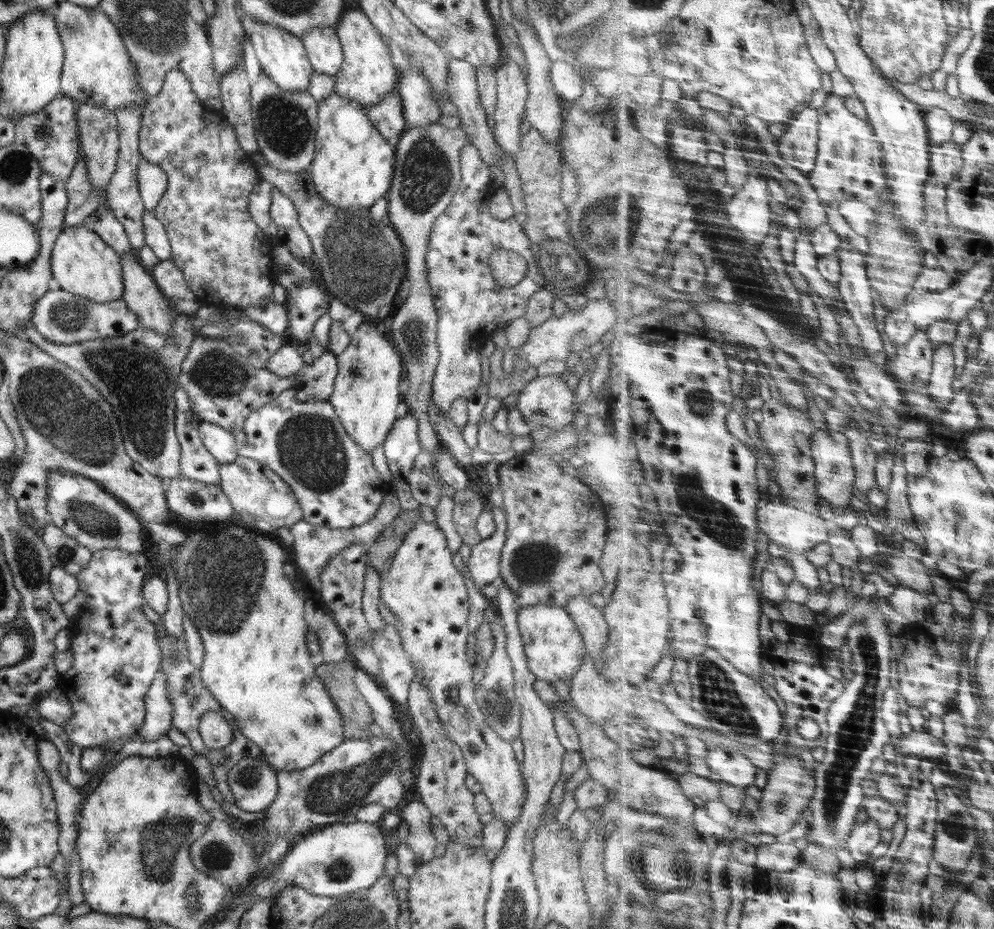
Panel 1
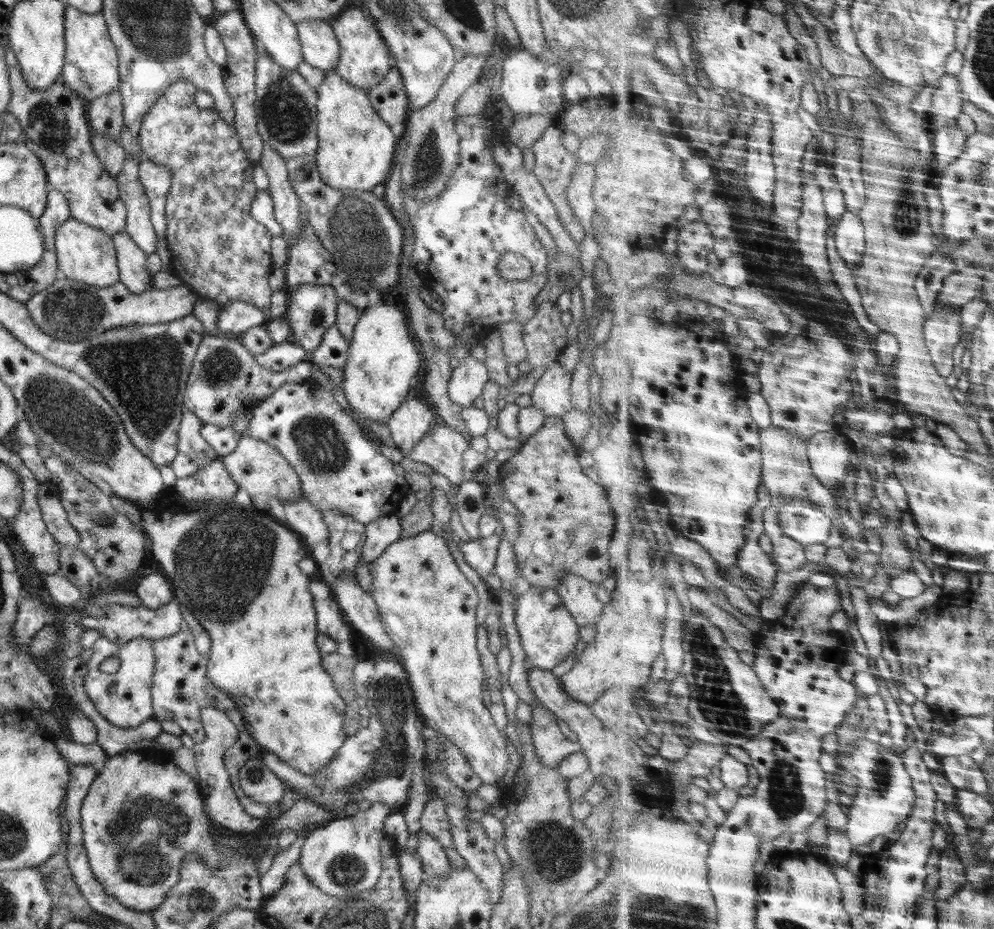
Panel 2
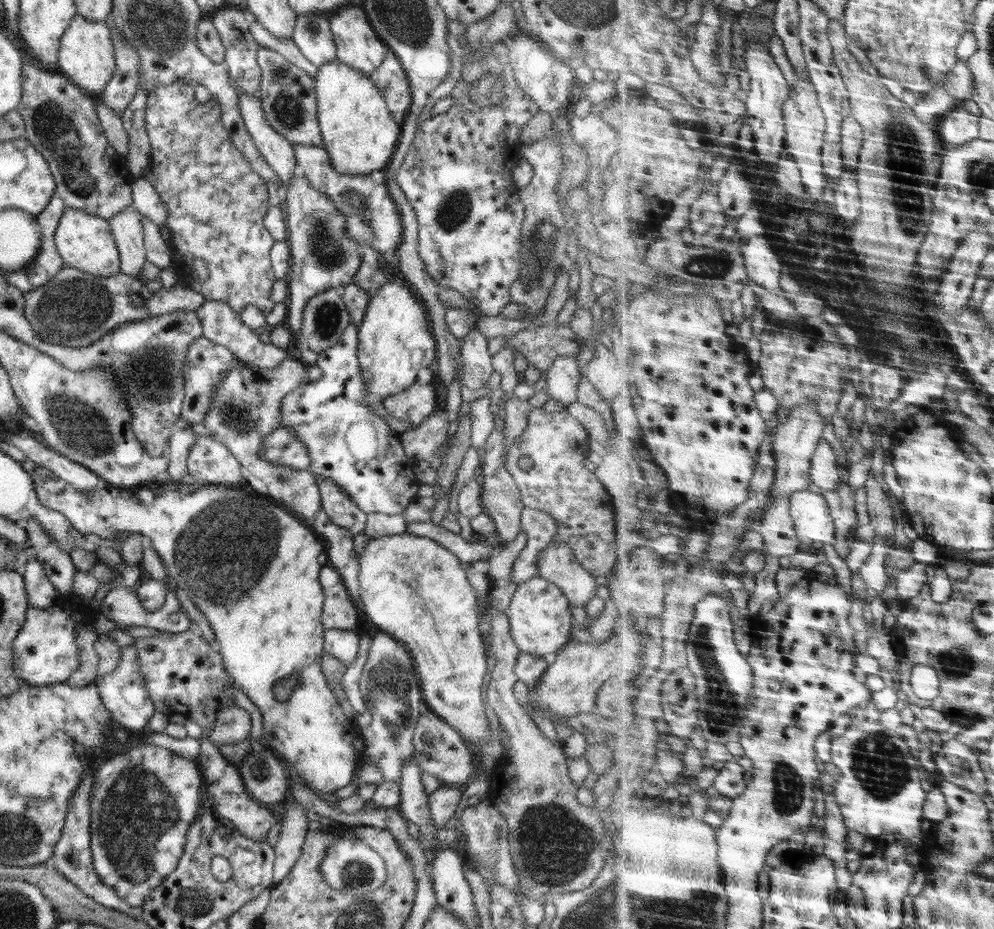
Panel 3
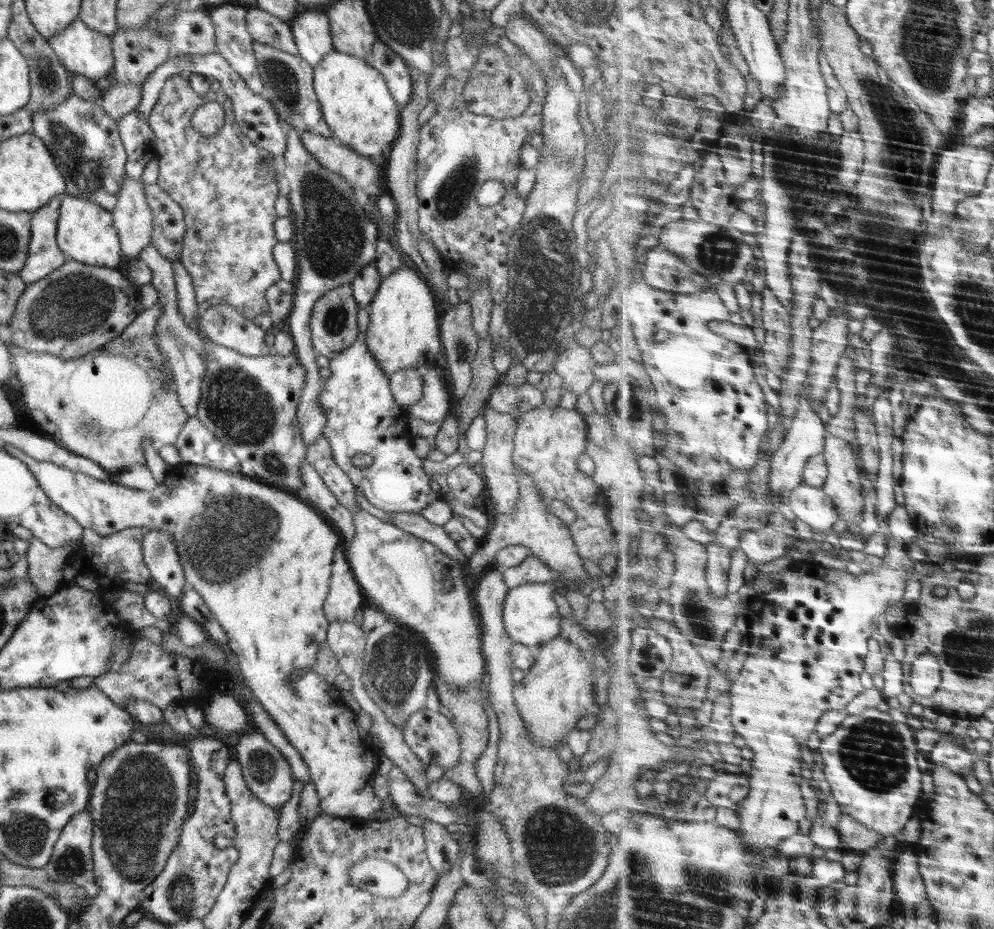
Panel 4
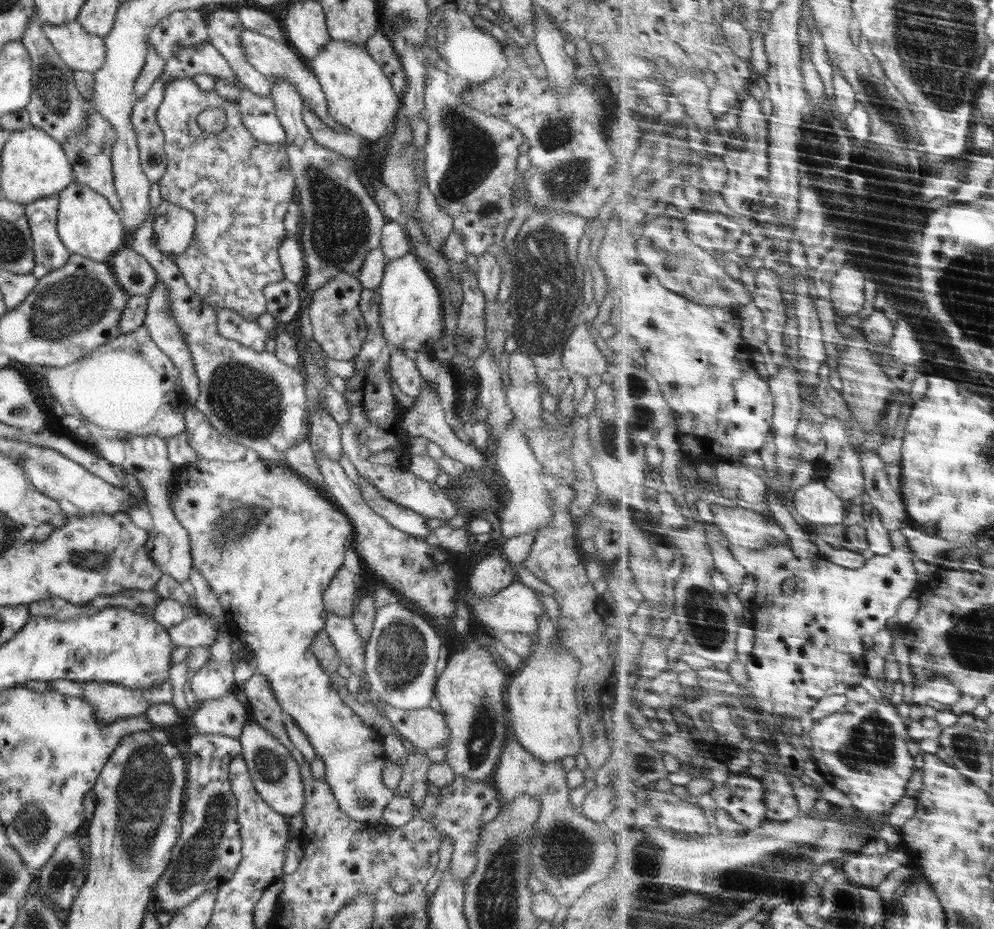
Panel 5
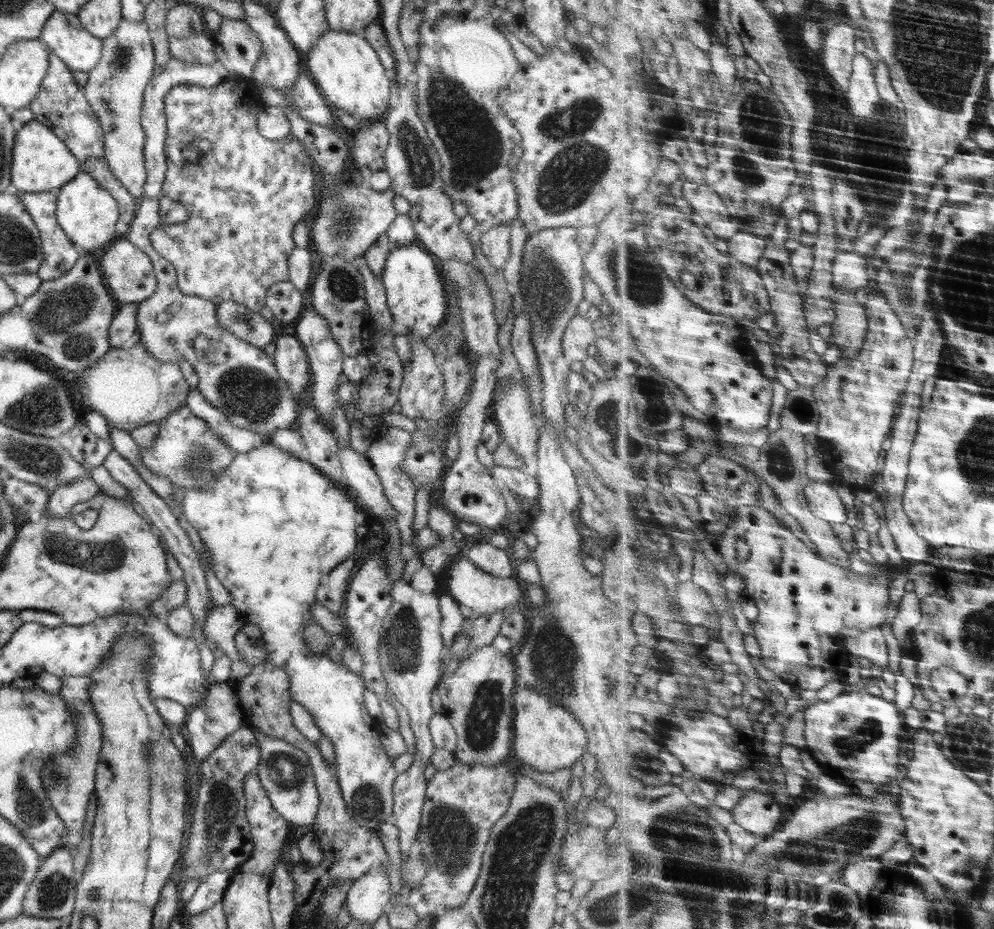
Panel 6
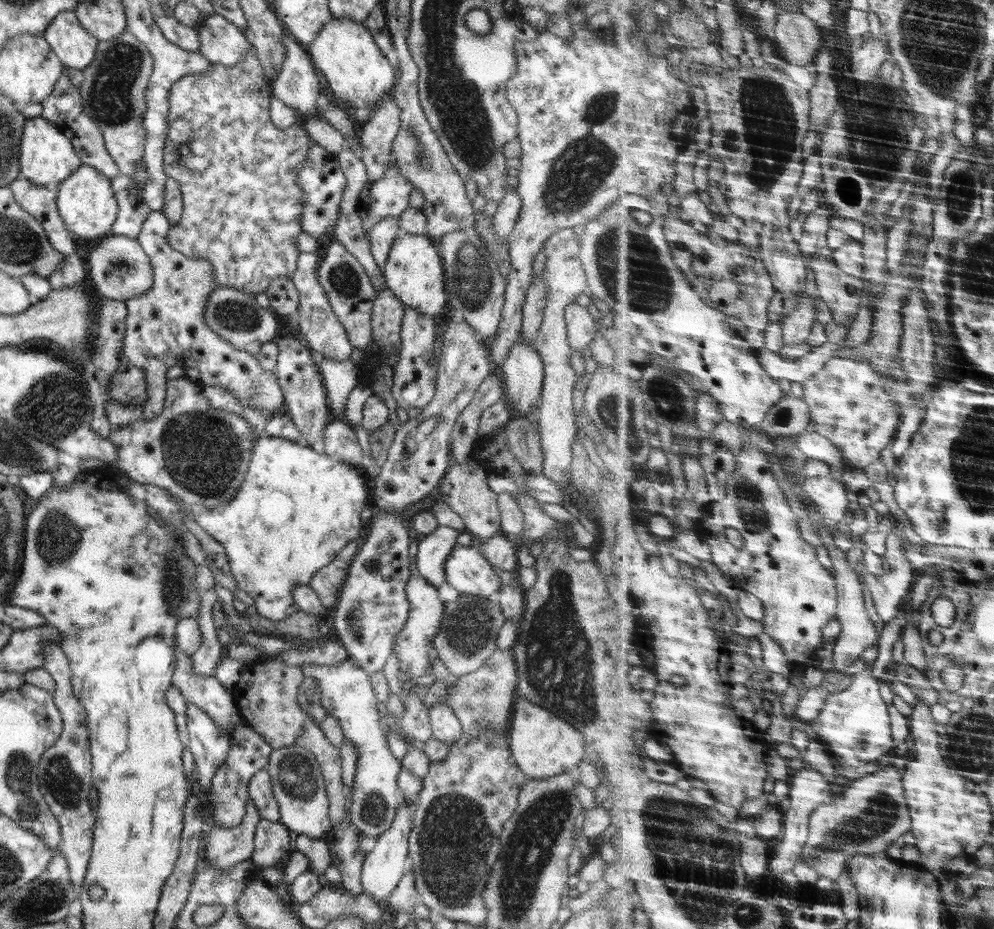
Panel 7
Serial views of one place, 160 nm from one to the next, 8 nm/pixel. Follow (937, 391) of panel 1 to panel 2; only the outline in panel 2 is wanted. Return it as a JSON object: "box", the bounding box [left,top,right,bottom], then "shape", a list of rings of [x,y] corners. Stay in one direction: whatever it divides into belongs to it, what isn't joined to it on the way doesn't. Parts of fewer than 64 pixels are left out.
{"box":[925,306,963,376],"shape":[[[945,306],[937,308],[928,315],[925,323],[927,345],[936,368],[940,368],[942,376],[952,376],[954,372],[955,348],[963,339],[963,326],[961,308]]]}

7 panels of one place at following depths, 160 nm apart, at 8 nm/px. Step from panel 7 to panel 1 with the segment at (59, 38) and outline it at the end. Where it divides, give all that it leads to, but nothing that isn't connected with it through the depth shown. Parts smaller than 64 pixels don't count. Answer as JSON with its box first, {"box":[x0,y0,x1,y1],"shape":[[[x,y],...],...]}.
{"box":[53,1,145,112],"shape":[[[68,1],[58,2],[53,11],[64,49],[61,94],[77,103],[114,112],[132,105],[144,105],[145,92],[137,83],[134,61],[108,15],[99,7],[86,8]]]}

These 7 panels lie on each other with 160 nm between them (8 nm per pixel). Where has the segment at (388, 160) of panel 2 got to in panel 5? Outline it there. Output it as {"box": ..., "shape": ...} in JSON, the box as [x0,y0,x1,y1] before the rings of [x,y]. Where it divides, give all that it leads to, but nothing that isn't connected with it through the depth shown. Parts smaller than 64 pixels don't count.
{"box":[307,39,402,145],"shape":[[[331,39],[307,63],[321,84],[336,123],[350,128],[351,135],[360,136],[368,145],[393,134],[396,116],[402,107],[401,98],[396,96],[392,83],[364,46]]]}

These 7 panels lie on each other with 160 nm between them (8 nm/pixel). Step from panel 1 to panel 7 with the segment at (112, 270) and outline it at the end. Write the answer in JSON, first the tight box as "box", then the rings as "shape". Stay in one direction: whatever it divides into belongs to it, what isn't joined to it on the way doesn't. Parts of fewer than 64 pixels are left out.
{"box":[55,164,119,240],"shape":[[[81,164],[75,172],[72,172],[71,176],[55,187],[58,212],[65,227],[75,238],[94,240],[110,234],[119,209],[110,180],[99,174],[94,168]]]}

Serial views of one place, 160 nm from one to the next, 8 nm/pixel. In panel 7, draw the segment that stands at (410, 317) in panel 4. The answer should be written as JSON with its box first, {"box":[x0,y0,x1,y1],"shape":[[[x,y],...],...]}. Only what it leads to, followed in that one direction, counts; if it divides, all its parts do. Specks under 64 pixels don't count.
{"box":[383,233,447,318],"shape":[[[401,233],[392,245],[388,261],[385,263],[383,276],[385,286],[403,303],[411,306],[420,314],[434,318],[446,306],[447,292],[445,289],[445,274],[442,258],[437,244],[427,235]]]}

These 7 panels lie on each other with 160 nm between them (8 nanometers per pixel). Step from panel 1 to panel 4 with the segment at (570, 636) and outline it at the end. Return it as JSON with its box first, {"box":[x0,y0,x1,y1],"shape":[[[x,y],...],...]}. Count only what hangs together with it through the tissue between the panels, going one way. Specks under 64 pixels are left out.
{"box":[502,583,561,650],"shape":[[[526,583],[509,589],[505,597],[502,620],[506,633],[513,642],[525,644],[531,650],[536,650],[561,634],[561,617],[554,602],[554,592],[560,591],[552,584],[540,583]]]}

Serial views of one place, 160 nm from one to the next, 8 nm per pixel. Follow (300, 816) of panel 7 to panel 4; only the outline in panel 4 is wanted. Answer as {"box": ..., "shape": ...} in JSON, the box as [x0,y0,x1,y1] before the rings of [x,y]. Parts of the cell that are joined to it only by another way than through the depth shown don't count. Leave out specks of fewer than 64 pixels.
{"box":[234,729,295,810],"shape":[[[251,729],[248,730],[248,733],[237,738],[234,745],[236,747],[236,761],[241,766],[248,788],[264,804],[279,810],[285,802],[290,800],[292,786],[295,782],[289,762],[273,744],[264,739],[264,735]]]}

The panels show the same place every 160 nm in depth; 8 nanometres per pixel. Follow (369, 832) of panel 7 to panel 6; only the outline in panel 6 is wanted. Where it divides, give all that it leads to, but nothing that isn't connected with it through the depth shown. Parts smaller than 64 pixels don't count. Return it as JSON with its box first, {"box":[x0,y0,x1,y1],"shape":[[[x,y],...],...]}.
{"box":[182,440,397,830],"shape":[[[270,440],[264,441],[258,448],[253,448],[248,452],[239,453],[234,460],[214,479],[207,487],[197,489],[185,489],[182,493],[182,509],[185,519],[196,529],[199,537],[203,540],[203,544],[209,550],[211,556],[211,569],[214,571],[216,578],[222,586],[228,590],[228,595],[232,597],[231,606],[236,608],[242,617],[242,624],[254,624],[262,631],[262,643],[266,645],[267,653],[266,661],[272,665],[286,671],[289,676],[289,698],[299,702],[314,717],[316,726],[324,737],[328,737],[332,741],[336,758],[336,776],[340,785],[340,790],[346,803],[348,814],[362,826],[370,830],[377,830],[380,822],[386,822],[393,811],[393,784],[397,773],[394,770],[394,763],[391,756],[384,750],[380,741],[380,732],[376,718],[371,717],[364,706],[364,689],[365,680],[360,675],[354,675],[343,664],[335,664],[327,656],[317,656],[312,653],[302,638],[302,631],[308,623],[312,623],[310,616],[310,605],[314,603],[316,589],[320,585],[320,581],[324,575],[344,562],[351,556],[358,545],[358,536],[356,535],[356,526],[361,518],[362,508],[355,501],[354,493],[348,487],[341,488],[335,482],[332,482],[327,476],[324,476],[313,464],[310,464],[305,458],[296,458],[289,452],[282,450],[279,446],[274,445]]]}

